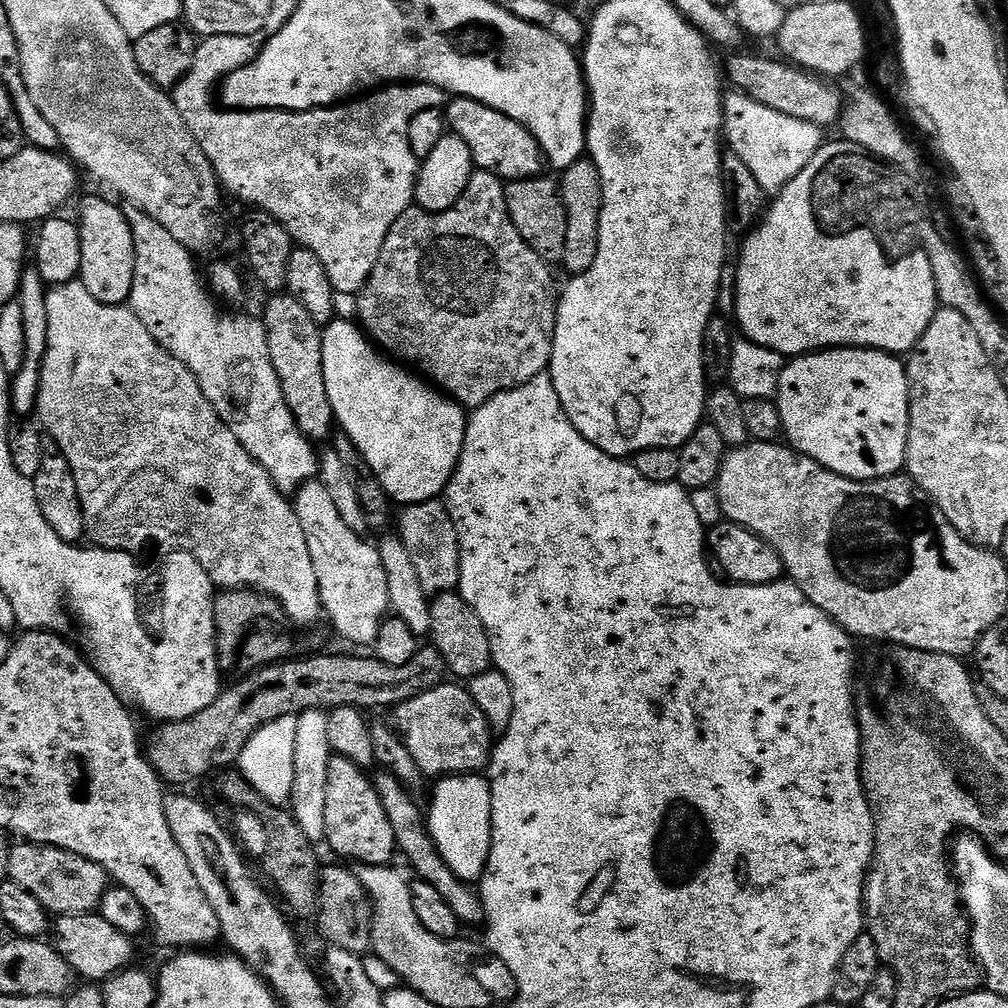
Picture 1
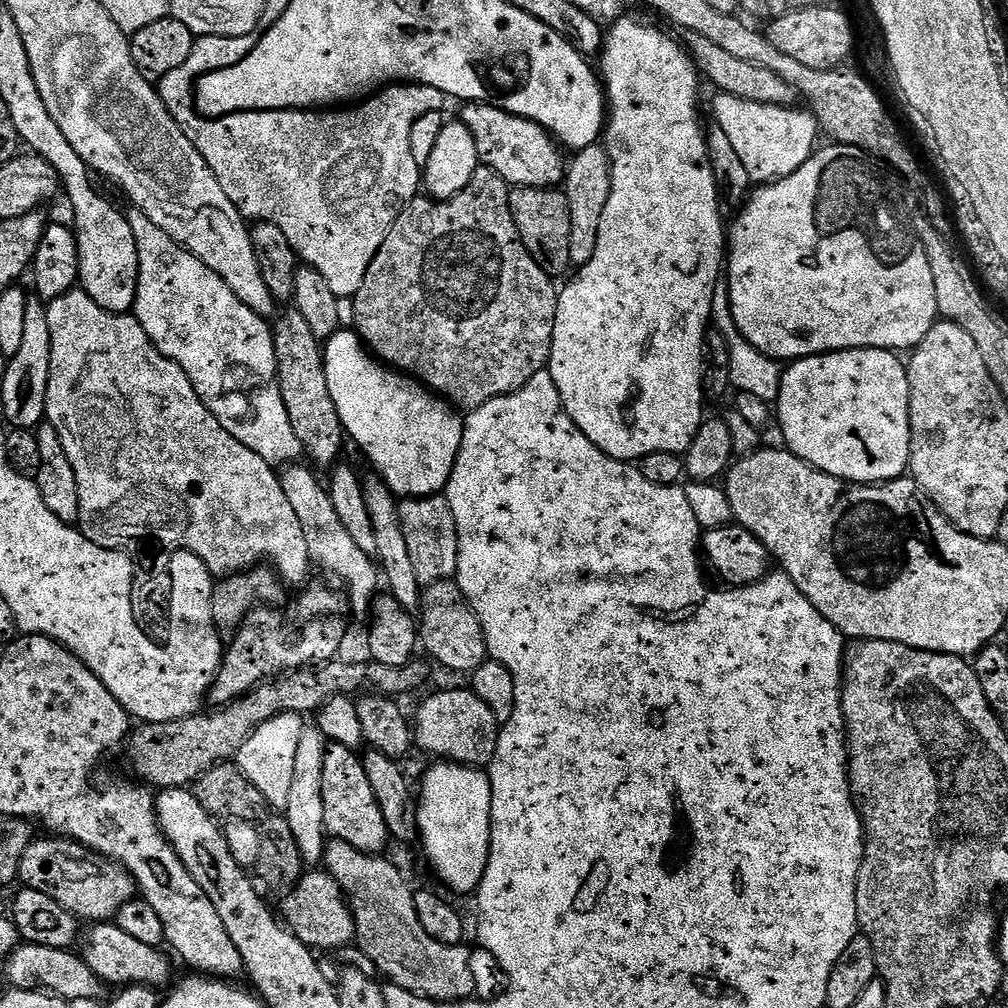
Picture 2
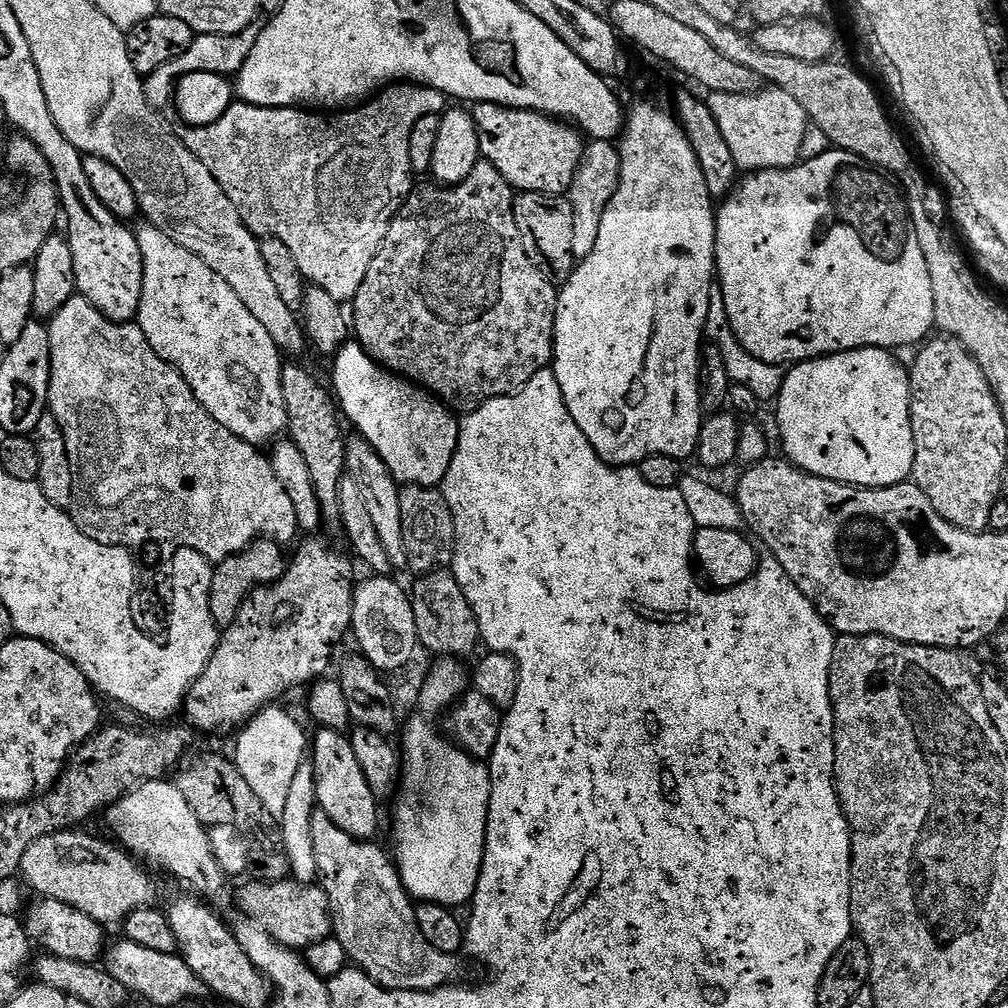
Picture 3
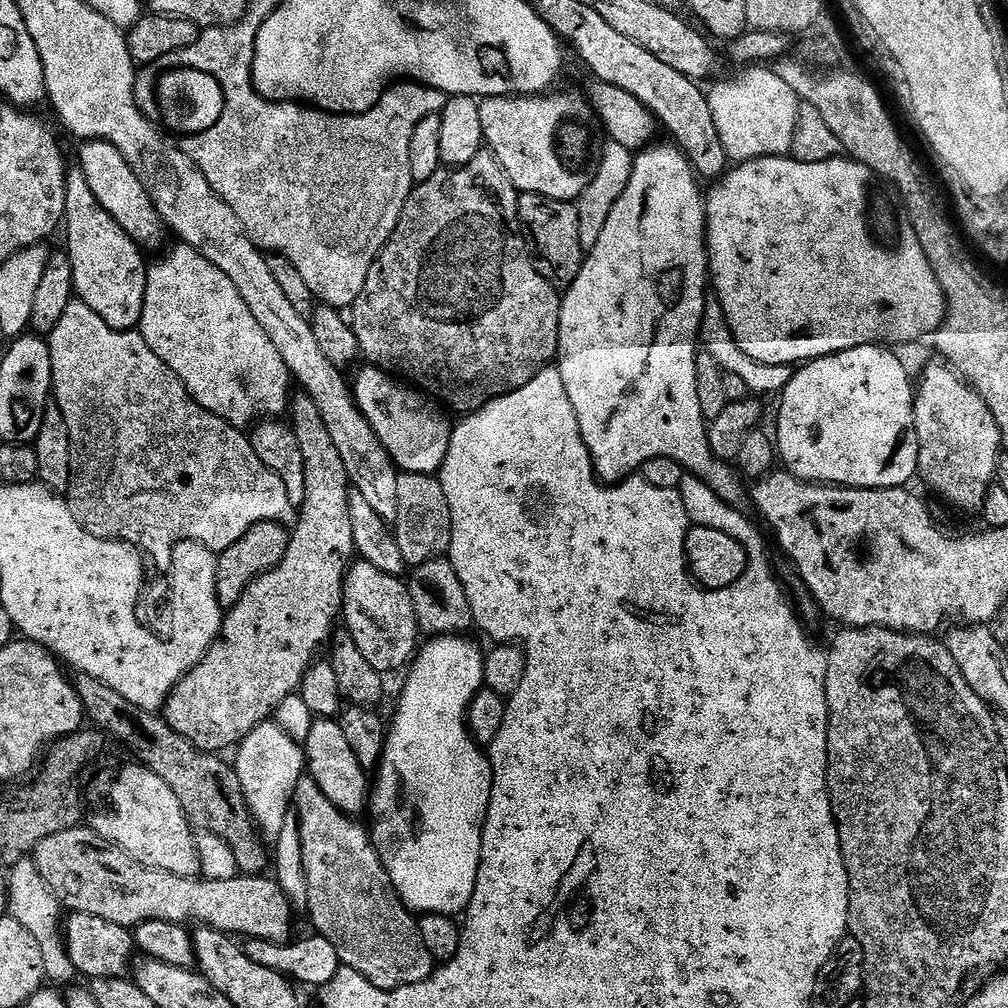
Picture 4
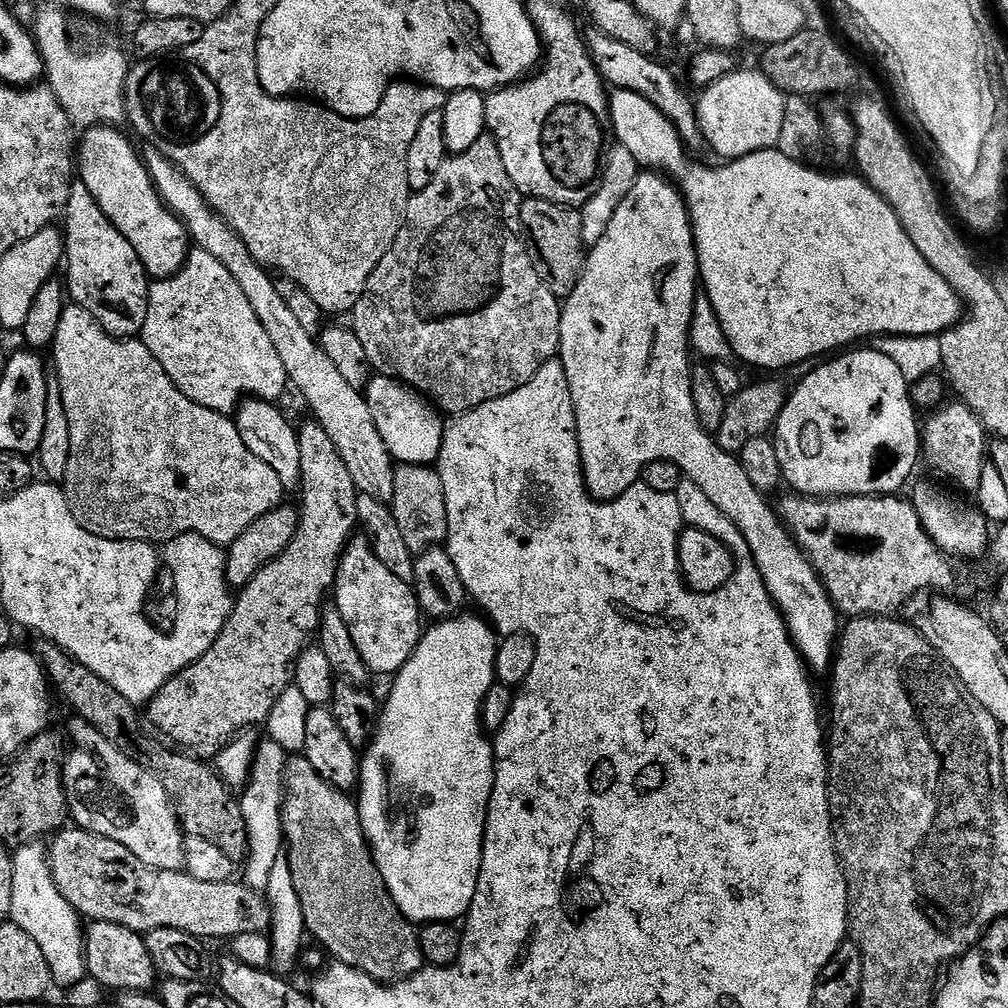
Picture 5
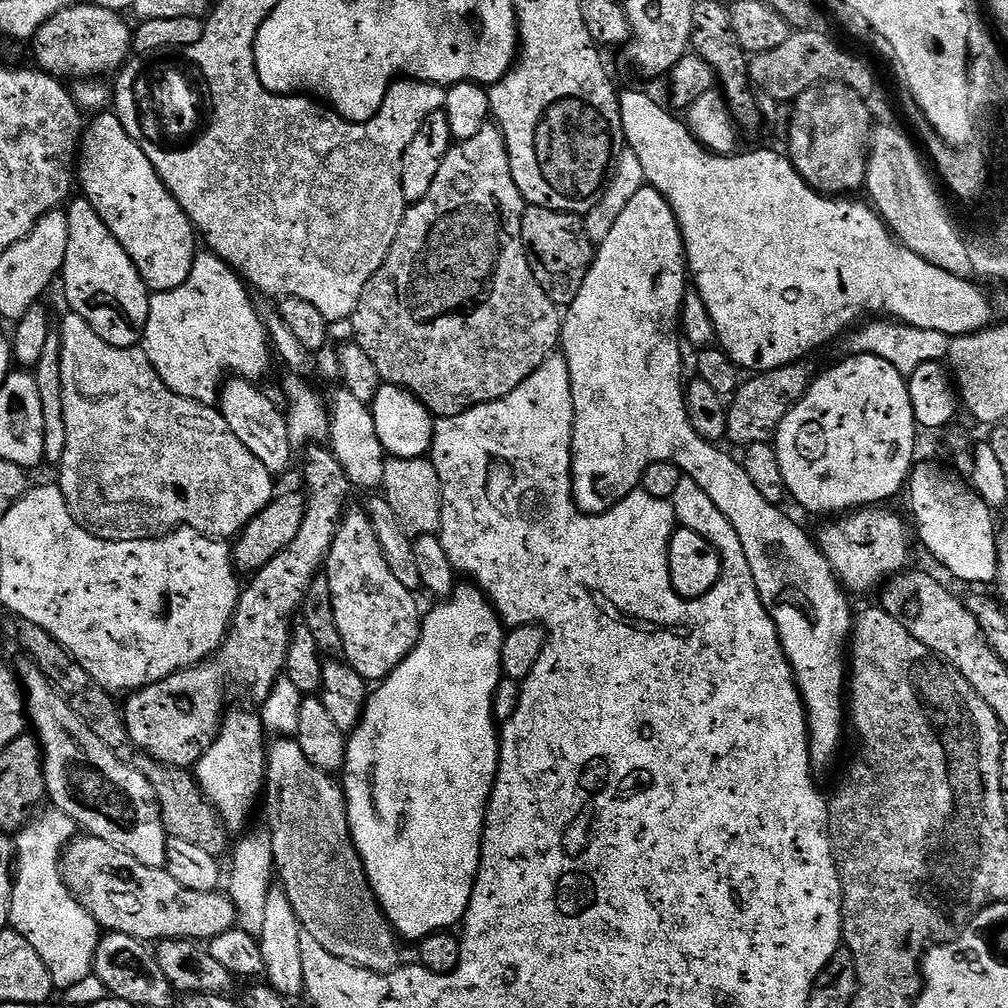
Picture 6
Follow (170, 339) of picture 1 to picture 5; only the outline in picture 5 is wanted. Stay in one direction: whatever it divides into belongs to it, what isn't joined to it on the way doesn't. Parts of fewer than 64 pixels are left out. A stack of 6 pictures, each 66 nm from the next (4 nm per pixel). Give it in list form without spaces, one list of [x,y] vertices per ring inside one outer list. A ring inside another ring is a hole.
[[[193,247],[189,251],[180,272],[173,274],[172,277],[157,279],[149,287],[146,322],[139,339],[143,340],[150,350],[150,354],[154,354],[154,358],[158,358],[158,366],[162,366],[162,370],[166,370],[166,374],[170,374],[170,382],[174,382],[174,386],[178,386],[178,390],[182,390],[182,394],[186,394],[186,398],[190,398],[190,402],[198,402],[198,406],[206,406],[206,410],[232,414],[240,407],[245,398],[276,402],[279,401],[278,398],[284,391],[289,391],[290,385],[287,376],[284,375],[282,358],[278,358],[278,350],[274,350],[274,342],[270,342],[262,322],[258,322],[258,314],[254,314],[246,294],[242,294],[242,286],[238,286],[238,282],[234,282],[234,274],[230,274],[230,270],[226,270],[226,266],[222,266],[222,262],[218,262],[218,258],[214,258],[212,254],[201,248]]]

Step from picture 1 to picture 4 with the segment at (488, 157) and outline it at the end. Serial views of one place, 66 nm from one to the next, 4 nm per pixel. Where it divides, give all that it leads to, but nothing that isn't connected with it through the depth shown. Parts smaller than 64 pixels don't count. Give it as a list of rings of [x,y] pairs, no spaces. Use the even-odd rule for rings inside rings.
[[[549,91],[547,94],[538,96],[486,96],[480,100],[480,113],[482,114],[482,130],[487,147],[492,155],[498,158],[498,162],[502,166],[502,170],[506,170],[506,174],[510,178],[510,182],[514,182],[517,192],[523,194],[533,192],[534,194],[542,194],[546,198],[554,198],[555,200],[566,200],[569,202],[579,201],[580,195],[586,190],[590,179],[590,161],[594,156],[594,148],[592,152],[592,128],[588,125],[588,119],[593,119],[594,113],[592,105],[587,99],[584,100],[576,92],[556,92]]]

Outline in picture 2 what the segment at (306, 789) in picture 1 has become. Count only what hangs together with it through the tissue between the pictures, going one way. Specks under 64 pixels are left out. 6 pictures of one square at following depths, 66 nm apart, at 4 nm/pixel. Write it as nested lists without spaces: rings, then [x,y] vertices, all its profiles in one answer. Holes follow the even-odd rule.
[[[306,726],[302,738],[298,738],[298,751],[294,757],[294,779],[290,785],[286,806],[282,815],[290,822],[290,831],[294,833],[294,842],[302,854],[305,865],[316,866],[323,861],[326,843],[326,810],[322,803],[322,758],[326,741],[320,729]]]

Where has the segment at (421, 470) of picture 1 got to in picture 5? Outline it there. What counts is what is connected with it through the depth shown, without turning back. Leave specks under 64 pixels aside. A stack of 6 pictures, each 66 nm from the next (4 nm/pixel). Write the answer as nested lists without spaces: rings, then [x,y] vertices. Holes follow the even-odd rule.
[[[376,374],[368,382],[366,399],[370,414],[374,414],[374,426],[378,426],[378,434],[382,434],[393,461],[400,464],[435,465],[442,450],[445,421],[425,397],[399,380]]]

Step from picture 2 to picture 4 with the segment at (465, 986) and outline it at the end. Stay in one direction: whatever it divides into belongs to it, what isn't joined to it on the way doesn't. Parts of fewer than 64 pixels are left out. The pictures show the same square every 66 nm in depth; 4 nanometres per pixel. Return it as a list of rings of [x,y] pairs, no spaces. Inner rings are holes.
[[[301,778],[296,783],[294,793],[294,815],[300,824],[302,834],[302,866],[306,874],[306,897],[308,896],[308,916],[317,933],[330,940],[338,952],[341,965],[358,970],[375,988],[401,988],[414,986],[428,980],[434,971],[434,961],[426,942],[422,942],[420,925],[412,909],[402,902],[390,882],[390,874],[372,845],[367,827],[338,810],[322,790],[318,790],[311,778]]]

